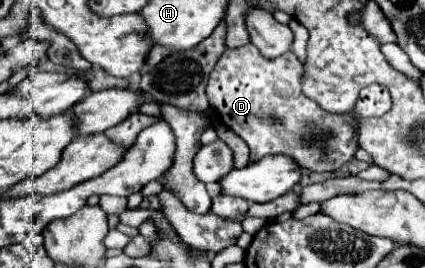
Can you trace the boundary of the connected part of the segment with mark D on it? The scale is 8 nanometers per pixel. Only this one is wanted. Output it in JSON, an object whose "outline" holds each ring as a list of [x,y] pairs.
{"outline":[[[251,43],[245,45],[245,47],[239,47],[239,49],[227,49],[223,53],[223,57],[217,61],[215,69],[211,71],[211,77],[209,77],[209,83],[207,83],[209,103],[219,113],[221,121],[249,145],[253,163],[259,161],[265,155],[279,155],[281,153],[281,155],[291,157],[299,167],[307,165],[309,171],[317,171],[315,163],[301,163],[301,155],[295,157],[295,137],[303,137],[303,131],[309,125],[315,125],[315,129],[319,129],[319,131],[355,131],[353,125],[357,125],[359,119],[381,116],[391,107],[389,91],[381,85],[369,85],[359,93],[359,99],[357,99],[353,111],[347,111],[347,113],[341,113],[341,115],[327,113],[327,111],[319,109],[319,105],[315,105],[315,101],[311,101],[309,97],[305,97],[301,93],[299,75],[301,75],[301,61],[295,55],[281,55],[277,59],[265,59],[255,49],[255,45],[251,45]]]}

